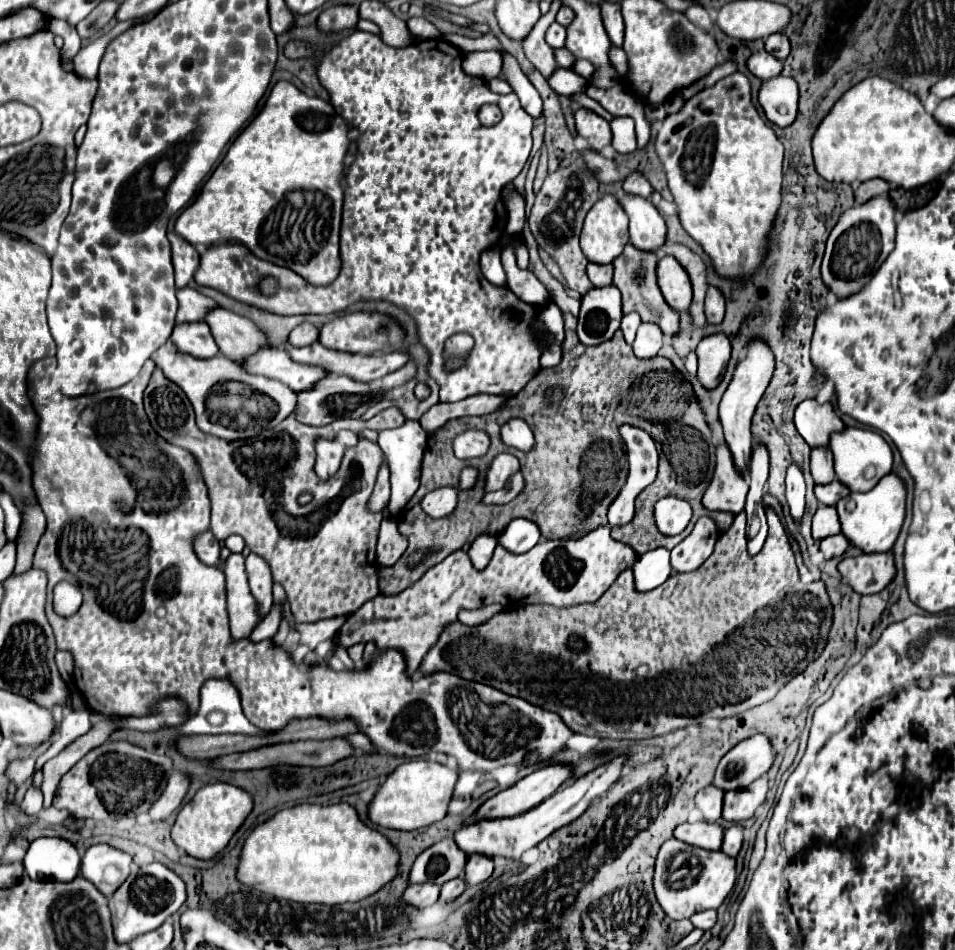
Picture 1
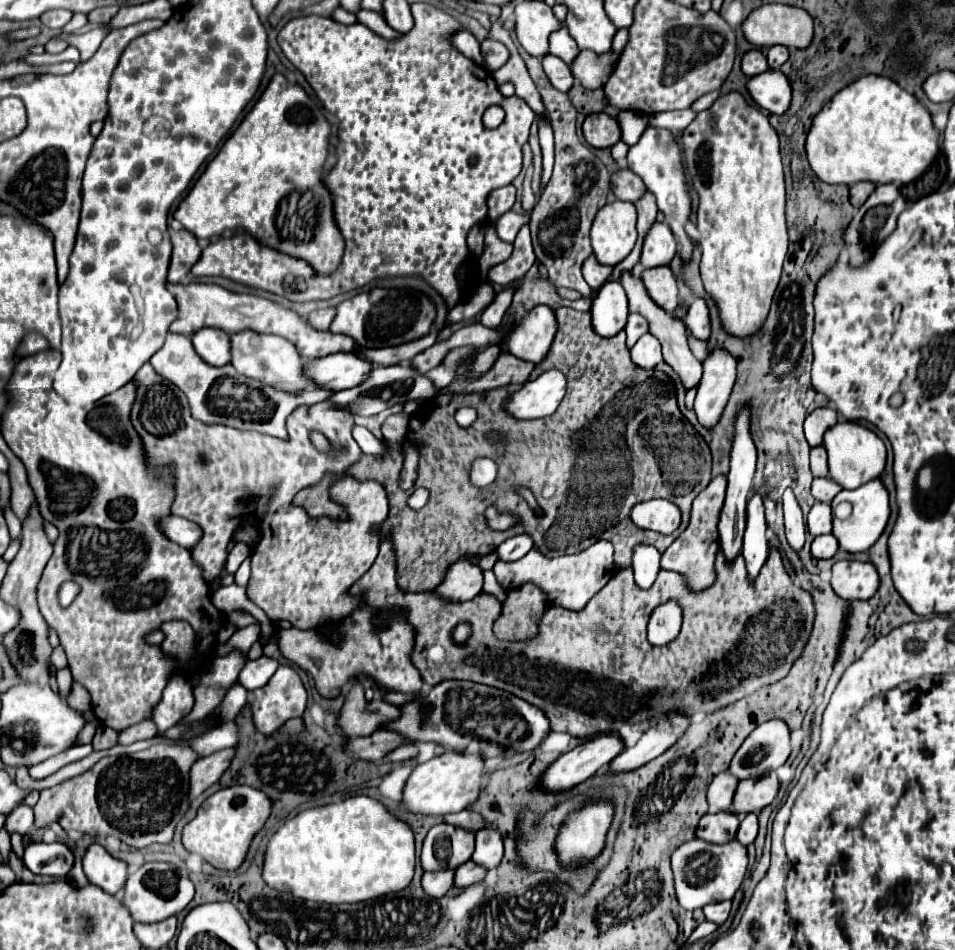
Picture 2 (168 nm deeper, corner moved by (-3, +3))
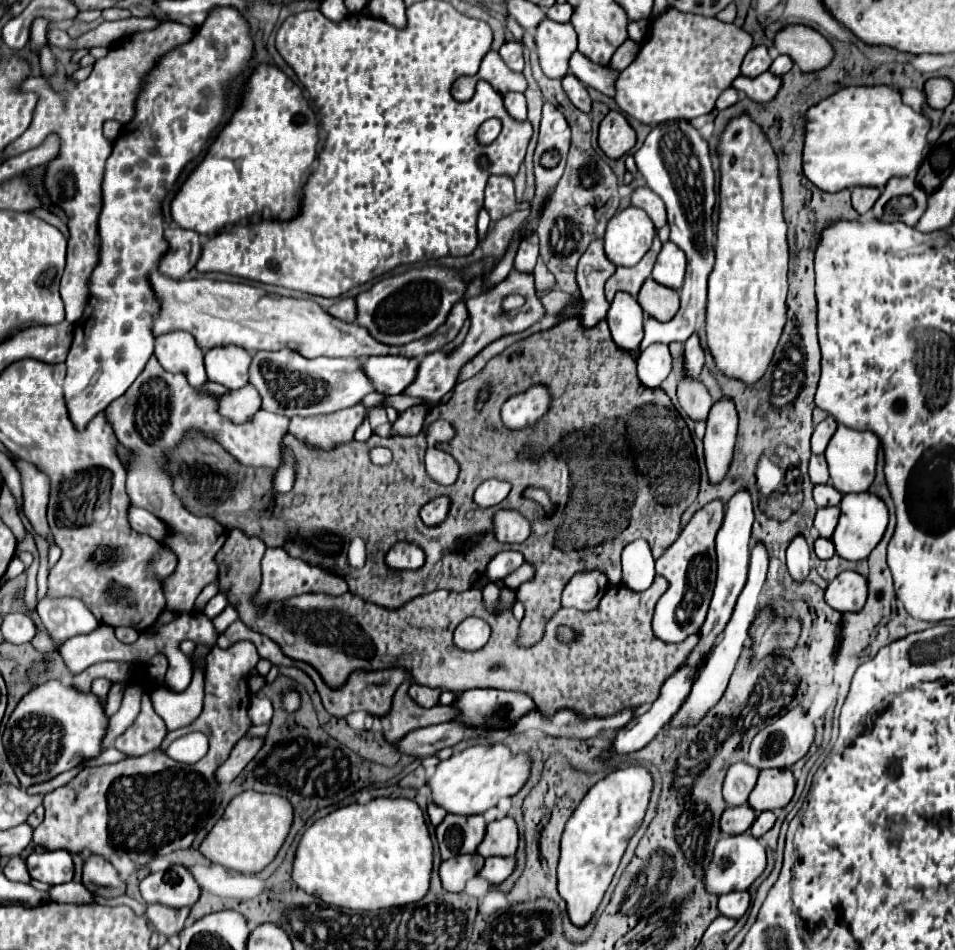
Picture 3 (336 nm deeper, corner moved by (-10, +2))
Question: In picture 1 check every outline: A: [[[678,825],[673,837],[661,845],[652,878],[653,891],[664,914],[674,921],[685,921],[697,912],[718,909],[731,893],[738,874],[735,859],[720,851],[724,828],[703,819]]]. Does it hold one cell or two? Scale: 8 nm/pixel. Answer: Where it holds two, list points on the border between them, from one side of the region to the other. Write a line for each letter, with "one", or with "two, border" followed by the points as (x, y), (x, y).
A: two, border (673, 837), (697, 847), (719, 850)

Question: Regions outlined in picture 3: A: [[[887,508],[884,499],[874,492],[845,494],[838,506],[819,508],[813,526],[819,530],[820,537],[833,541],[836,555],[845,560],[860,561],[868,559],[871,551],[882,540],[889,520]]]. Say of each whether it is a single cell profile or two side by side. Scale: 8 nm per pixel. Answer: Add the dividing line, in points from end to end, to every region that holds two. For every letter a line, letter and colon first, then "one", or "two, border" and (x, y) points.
A: two, border (838, 506), (840, 513), (830, 539)

